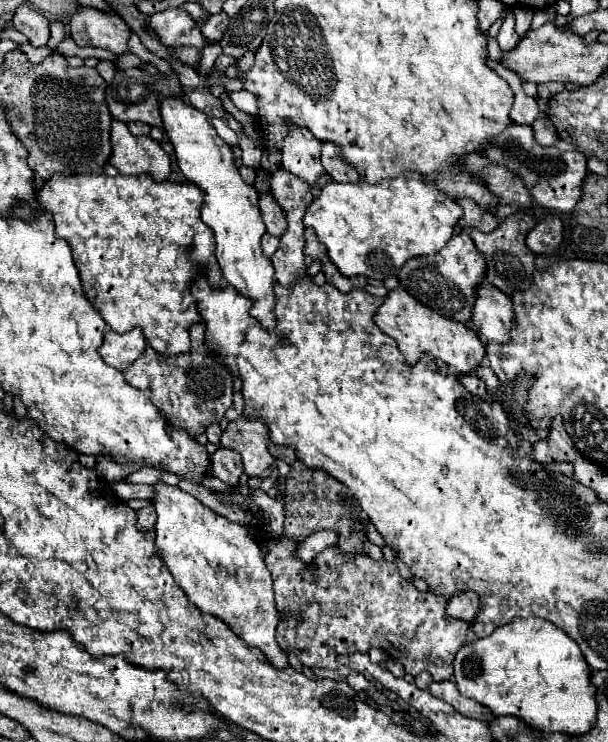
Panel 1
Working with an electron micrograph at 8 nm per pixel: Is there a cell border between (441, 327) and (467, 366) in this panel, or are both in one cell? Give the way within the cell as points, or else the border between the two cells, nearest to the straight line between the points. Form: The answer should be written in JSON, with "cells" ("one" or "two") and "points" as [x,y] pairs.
{"cells":"one","points":[[450,358]]}

